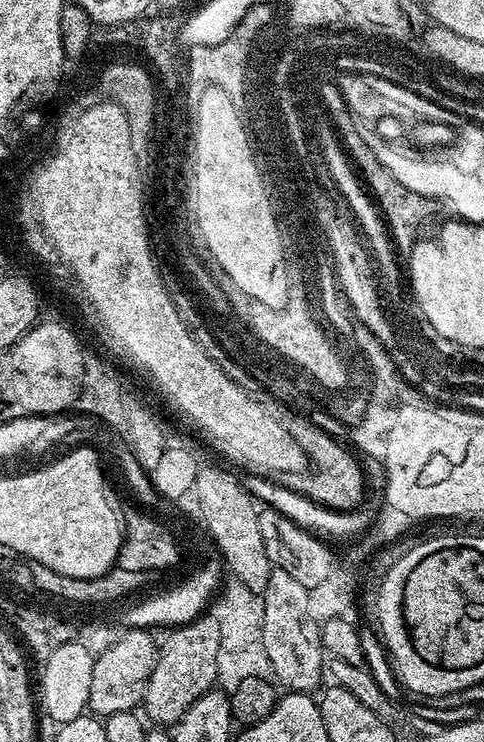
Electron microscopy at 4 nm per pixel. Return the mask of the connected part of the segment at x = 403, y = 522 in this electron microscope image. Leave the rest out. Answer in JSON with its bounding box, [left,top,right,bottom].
[309,503,414,624]

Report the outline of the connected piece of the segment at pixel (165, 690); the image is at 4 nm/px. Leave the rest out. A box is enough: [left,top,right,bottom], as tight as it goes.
[142,614,220,726]

